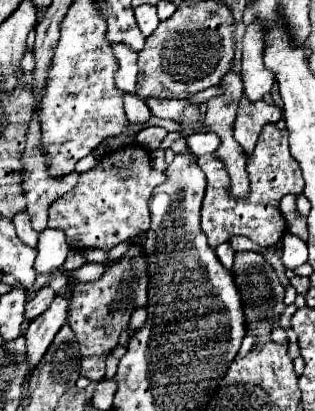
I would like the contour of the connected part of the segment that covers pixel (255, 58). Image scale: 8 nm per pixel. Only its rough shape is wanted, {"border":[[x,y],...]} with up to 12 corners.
{"border":[[261,26],[243,36],[243,86],[253,102],[271,92],[275,76],[263,66]]}

